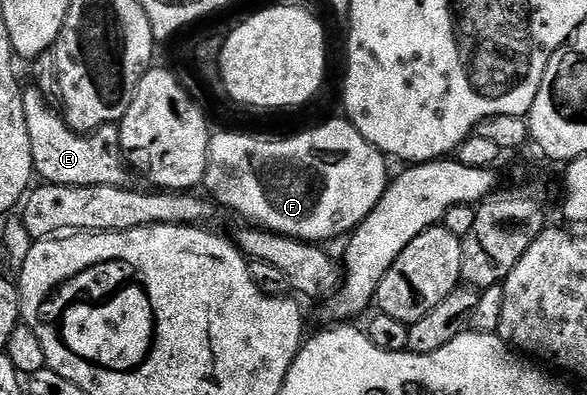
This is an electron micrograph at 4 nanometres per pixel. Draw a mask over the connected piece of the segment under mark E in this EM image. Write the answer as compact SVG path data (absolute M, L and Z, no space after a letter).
M37 88L23 93L24 120L28 120L28 140L32 140L32 160L34 173L43 183L51 186L126 186L128 167L122 157L122 145L118 135L118 126L101 126L93 134L77 134L69 126L61 113L53 114L51 107Z

